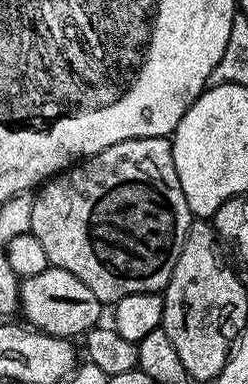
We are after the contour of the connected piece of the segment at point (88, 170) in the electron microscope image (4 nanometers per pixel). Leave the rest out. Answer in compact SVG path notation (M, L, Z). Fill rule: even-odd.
M159 135L158 137L131 139L122 141L118 145L110 145L96 155L81 159L79 163L61 171L59 175L52 176L35 192L32 201L30 233L38 241L38 245L42 245L42 249L46 249L46 257L51 266L74 273L74 277L78 277L78 281L82 281L82 285L86 285L86 289L90 289L90 293L94 293L94 297L98 297L101 305L114 305L120 299L144 297L149 293L163 292L170 281L174 265L182 253L186 233L190 229L193 218L192 210L186 205L186 193L182 193L182 181L178 181L178 169L174 169L171 138Z

